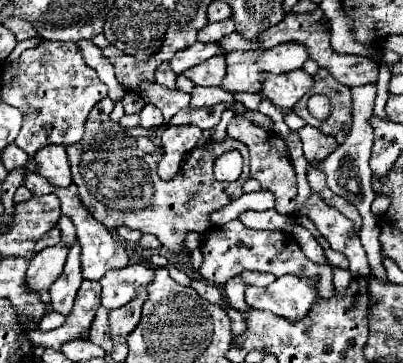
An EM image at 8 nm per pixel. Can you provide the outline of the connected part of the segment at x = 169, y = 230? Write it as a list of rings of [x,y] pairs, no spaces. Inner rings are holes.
[[[110,97],[102,99],[94,107],[94,113],[90,113],[88,117],[82,141],[66,149],[72,169],[72,181],[78,185],[78,197],[82,205],[86,205],[86,209],[94,215],[94,219],[106,227],[126,225],[142,233],[152,233],[160,239],[160,243],[166,249],[190,255],[190,251],[184,245],[186,233],[190,231],[202,233],[210,229],[210,211],[222,209],[224,205],[232,203],[242,195],[242,185],[246,179],[250,179],[248,147],[232,137],[226,137],[220,143],[208,141],[206,145],[196,147],[196,149],[222,149],[222,151],[238,149],[244,157],[244,171],[242,171],[244,179],[232,183],[214,179],[214,199],[212,199],[212,177],[208,175],[208,171],[188,173],[182,169],[170,181],[164,181],[158,175],[146,175],[146,155],[138,155],[142,151],[138,151],[136,139],[130,137],[120,125],[110,121],[112,109],[114,109],[112,99]],[[122,149],[124,149],[124,165],[122,165]]]

